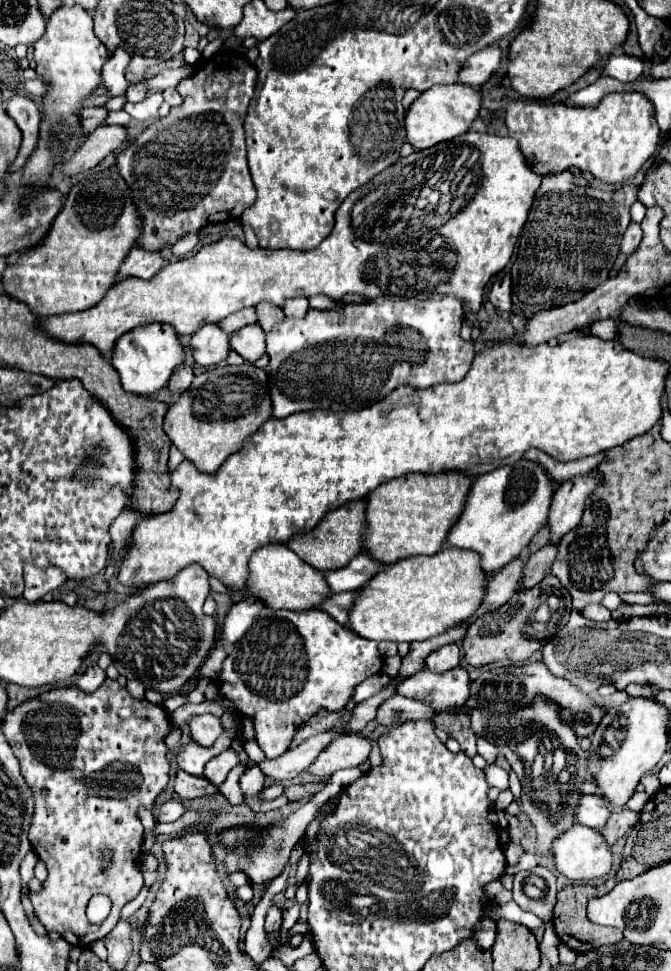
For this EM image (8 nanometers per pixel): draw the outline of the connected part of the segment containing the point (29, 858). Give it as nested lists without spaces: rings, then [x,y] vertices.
[[[29,852],[23,862],[21,862],[21,894],[29,896],[29,880],[33,878],[33,868],[37,864],[37,856],[33,852]]]

